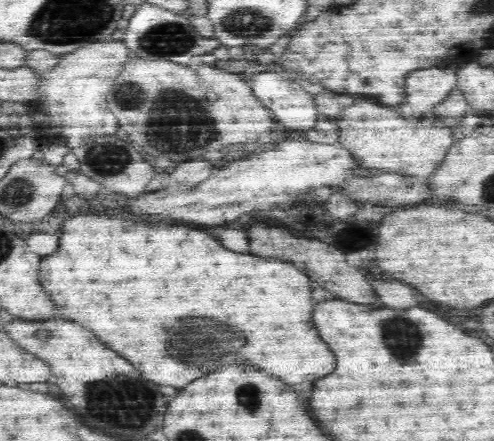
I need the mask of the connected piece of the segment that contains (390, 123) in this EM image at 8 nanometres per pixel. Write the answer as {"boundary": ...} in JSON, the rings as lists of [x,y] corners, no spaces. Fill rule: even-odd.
{"boundary":[[[368,96],[356,100],[354,104],[344,104],[334,128],[338,134],[336,145],[345,150],[360,168],[396,172],[412,178],[427,177],[444,158],[446,150],[452,146],[452,134],[448,127],[438,124],[412,124],[398,116],[392,108],[374,104],[366,100]]]}

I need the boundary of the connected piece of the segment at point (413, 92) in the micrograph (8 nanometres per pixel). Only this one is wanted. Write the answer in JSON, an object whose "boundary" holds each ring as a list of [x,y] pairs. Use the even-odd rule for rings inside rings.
{"boundary":[[[441,64],[434,68],[410,73],[406,76],[408,104],[418,108],[432,108],[441,103],[457,88],[458,77],[455,65]]]}

